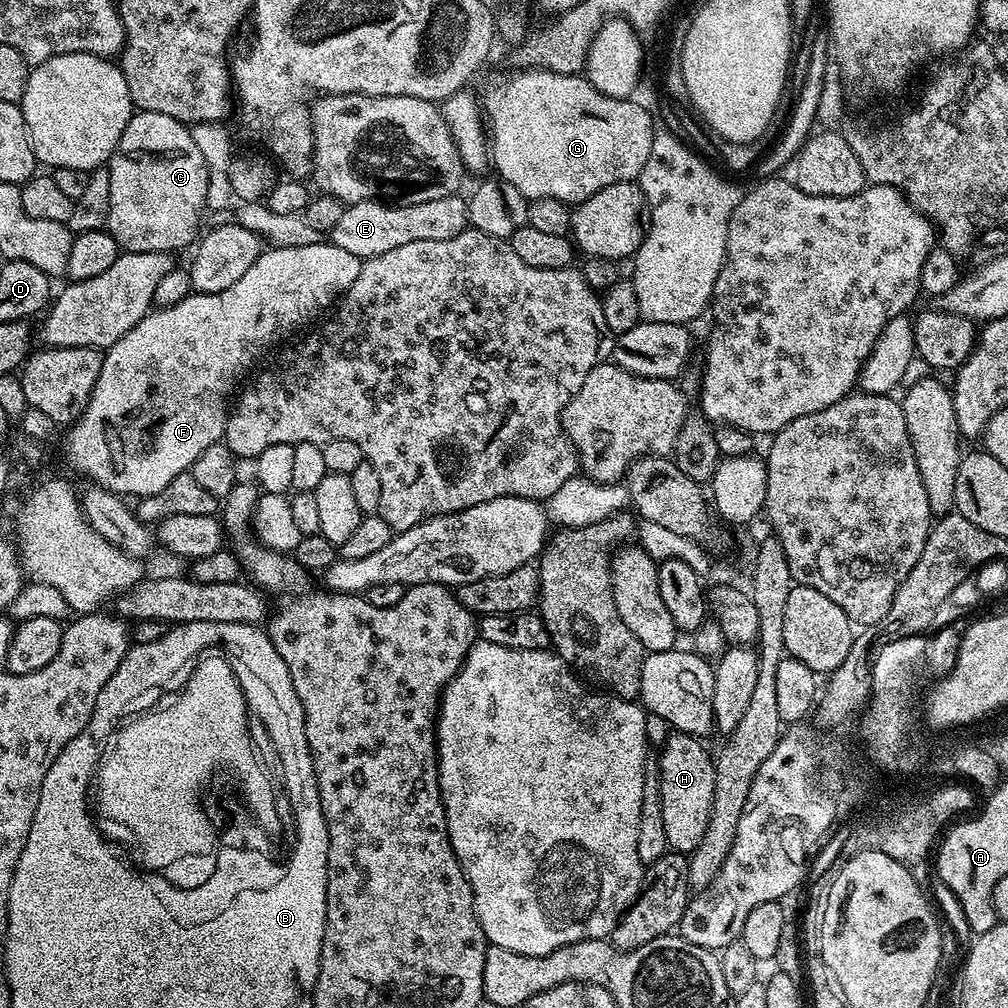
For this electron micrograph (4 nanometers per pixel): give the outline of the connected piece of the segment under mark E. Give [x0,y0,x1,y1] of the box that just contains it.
[331,194,469,258]

